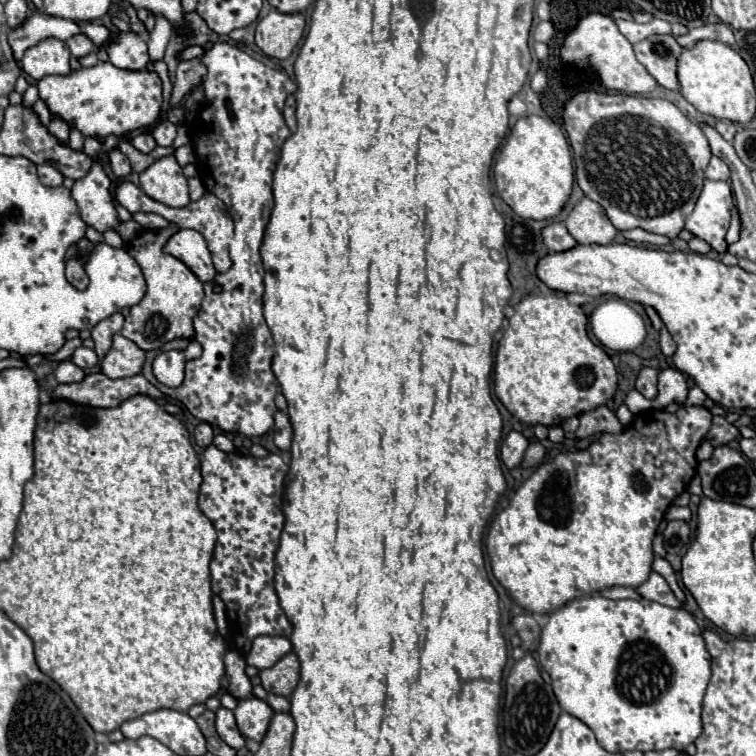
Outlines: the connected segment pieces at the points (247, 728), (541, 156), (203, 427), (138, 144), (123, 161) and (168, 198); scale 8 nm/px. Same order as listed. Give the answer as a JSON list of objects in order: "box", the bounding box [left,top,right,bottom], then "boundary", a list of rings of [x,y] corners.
[{"box":[234,697,274,741],"boundary":[[[250,697],[250,699],[240,701],[238,707],[234,709],[234,713],[236,713],[236,723],[238,723],[242,735],[248,739],[262,741],[262,737],[268,731],[268,723],[270,723],[274,711],[266,701],[258,699],[258,697]]]},{"box":[494,115,574,221],"boundary":[[[530,115],[516,121],[494,165],[500,197],[520,215],[534,221],[556,217],[570,199],[574,185],[572,151],[562,128],[548,116]]]},{"box":[194,423,214,447],"boundary":[[[200,423],[200,425],[196,427],[196,431],[194,431],[194,439],[196,439],[196,443],[198,443],[200,447],[212,445],[212,439],[214,439],[212,427],[210,427],[208,423]]]},{"box":[132,133,156,153],"boundary":[[[142,133],[142,135],[136,135],[136,137],[132,139],[132,145],[134,145],[138,151],[142,151],[142,153],[150,153],[150,151],[156,147],[156,141],[154,141],[154,137],[152,137],[150,133]]]},{"box":[108,147,130,179],"boundary":[[[118,147],[108,151],[108,159],[110,159],[110,167],[112,167],[116,177],[124,179],[130,173],[130,161],[128,161],[128,157]]]},{"box":[140,155,190,207],"boundary":[[[174,155],[162,157],[144,169],[140,173],[140,187],[148,197],[170,207],[184,207],[190,203],[186,177]]]}]

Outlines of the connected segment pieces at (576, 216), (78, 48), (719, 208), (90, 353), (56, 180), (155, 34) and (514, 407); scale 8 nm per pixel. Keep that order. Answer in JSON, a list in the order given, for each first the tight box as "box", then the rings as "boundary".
[{"box":[566,197,616,245],"boundary":[[[584,197],[568,215],[566,229],[582,245],[606,245],[616,237],[616,227],[606,217],[606,211],[592,199]]]},{"box":[66,35,94,57],"boundary":[[[74,35],[74,37],[70,37],[66,43],[68,43],[70,53],[72,53],[74,57],[84,57],[84,55],[88,55],[90,51],[94,51],[92,41],[90,41],[88,37],[84,37],[84,35]]]},{"box":[686,181,734,253],"boundary":[[[704,181],[704,189],[698,197],[694,213],[686,217],[686,229],[696,237],[704,239],[714,251],[724,253],[724,235],[730,225],[734,199],[732,189],[726,181]]]},{"box":[72,347,98,369],"boundary":[[[78,347],[72,355],[72,361],[80,367],[80,369],[94,369],[98,365],[98,355],[94,353],[94,349],[88,347]]]},{"box":[38,165,64,187],"boundary":[[[38,165],[38,177],[48,187],[58,187],[64,181],[62,173],[58,169],[54,169],[52,165]]]},{"box":[148,17,172,61],"boundary":[[[158,17],[156,27],[154,27],[154,31],[150,33],[150,39],[148,39],[148,53],[150,53],[152,61],[164,57],[170,35],[172,35],[172,25],[164,17]]]},{"box":[494,295,618,427],"boundary":[[[528,295],[514,307],[509,327],[498,341],[494,363],[494,393],[514,417],[528,425],[552,427],[568,417],[594,411],[614,397],[618,387],[616,367],[608,353],[590,341],[586,323],[584,311],[560,295]]]}]

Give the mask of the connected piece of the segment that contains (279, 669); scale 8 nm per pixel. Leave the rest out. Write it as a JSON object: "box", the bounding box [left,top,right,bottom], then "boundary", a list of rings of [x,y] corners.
{"box":[260,653,300,697],"boundary":[[[294,653],[284,655],[274,667],[260,671],[262,687],[272,695],[290,697],[300,679],[300,663]]]}

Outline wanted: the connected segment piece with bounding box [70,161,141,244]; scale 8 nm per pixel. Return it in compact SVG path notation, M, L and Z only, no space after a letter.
M100 161L92 163L86 177L74 181L70 193L78 205L82 221L88 227L94 227L98 233L110 229L118 231L124 243L128 244L140 232L141 226L135 221L120 221L116 207L112 205L110 179L106 177Z

